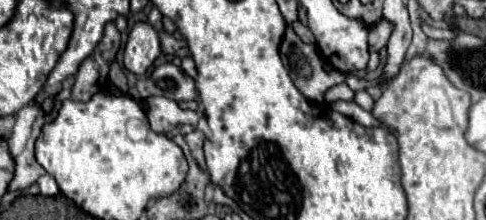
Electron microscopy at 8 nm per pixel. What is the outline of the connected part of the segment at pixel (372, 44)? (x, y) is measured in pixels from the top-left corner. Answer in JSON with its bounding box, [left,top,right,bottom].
[369,20,391,52]

